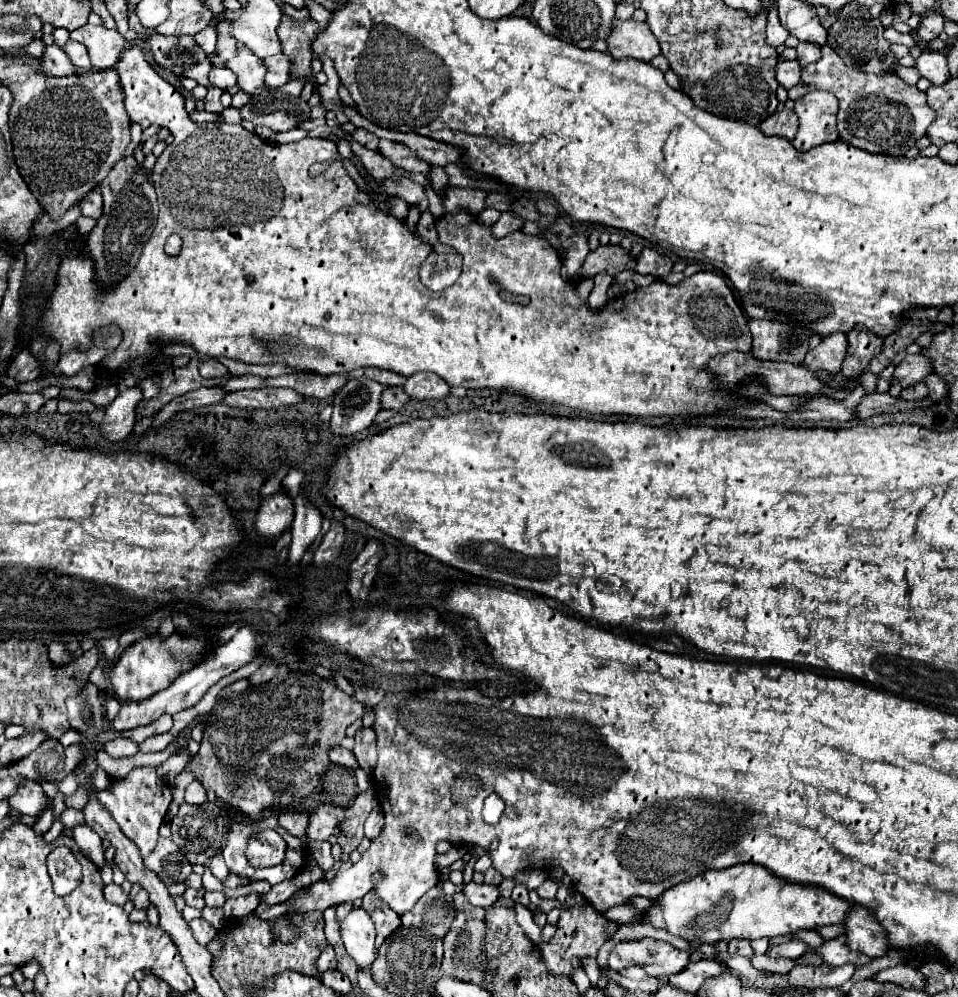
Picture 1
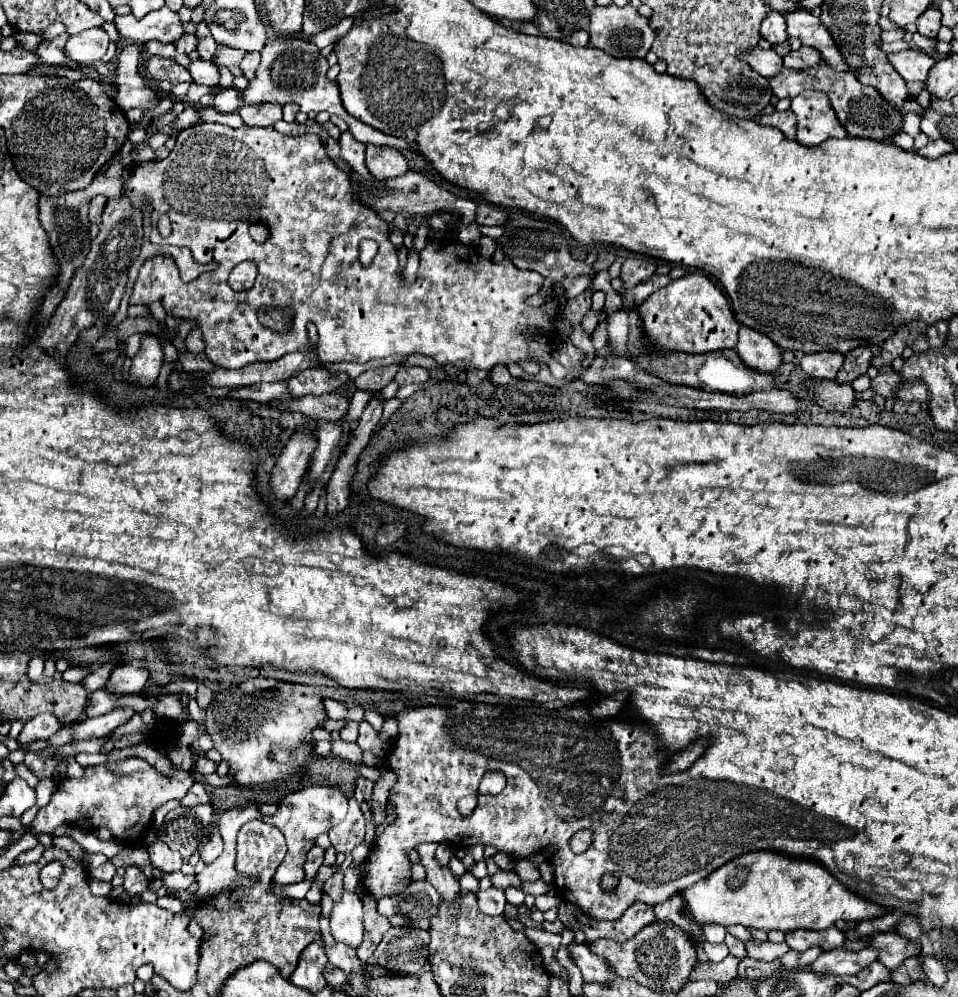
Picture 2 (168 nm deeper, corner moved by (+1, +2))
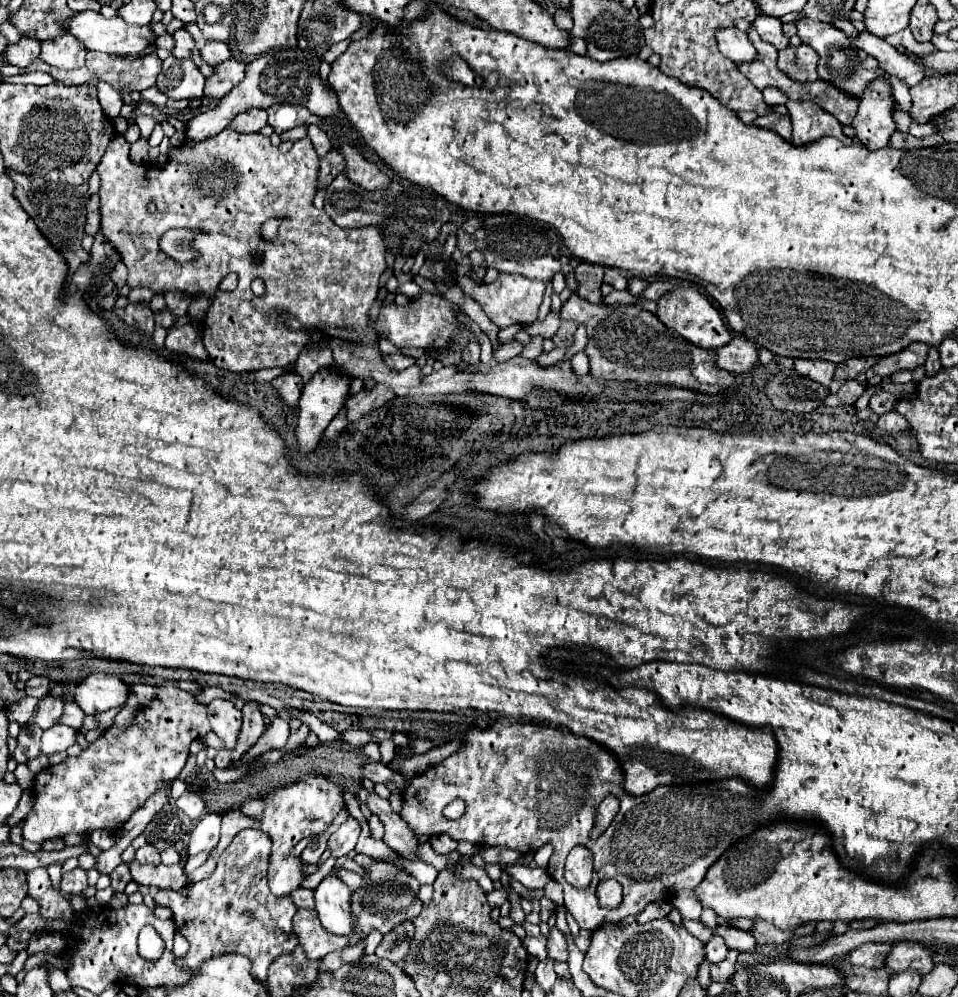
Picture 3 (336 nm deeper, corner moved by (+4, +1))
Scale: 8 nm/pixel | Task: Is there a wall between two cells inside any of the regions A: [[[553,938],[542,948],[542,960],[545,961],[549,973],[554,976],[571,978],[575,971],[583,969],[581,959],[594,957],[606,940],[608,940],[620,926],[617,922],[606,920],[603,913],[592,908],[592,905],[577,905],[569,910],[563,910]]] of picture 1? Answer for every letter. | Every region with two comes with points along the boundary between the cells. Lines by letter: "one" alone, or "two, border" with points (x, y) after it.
A: one

